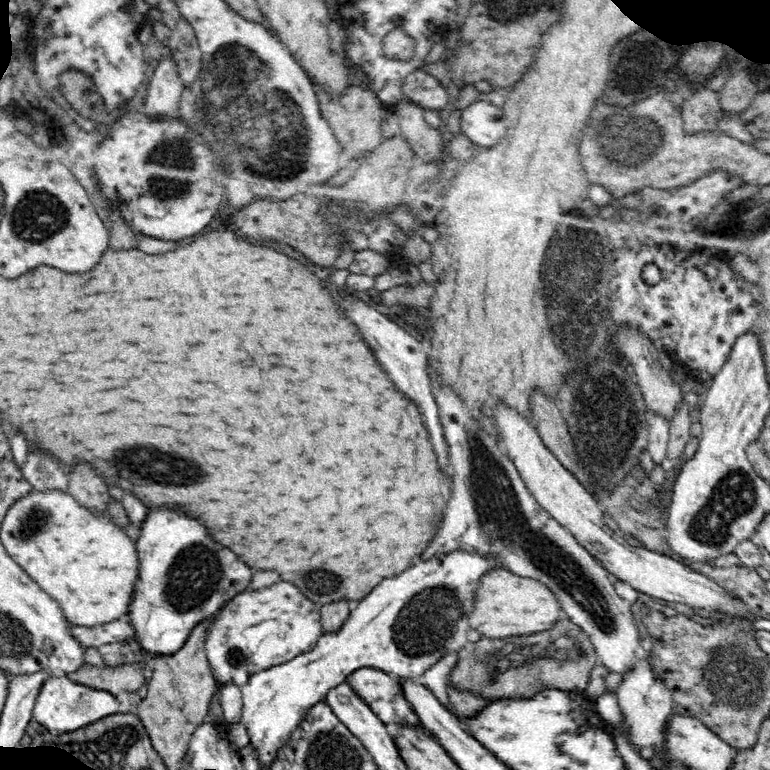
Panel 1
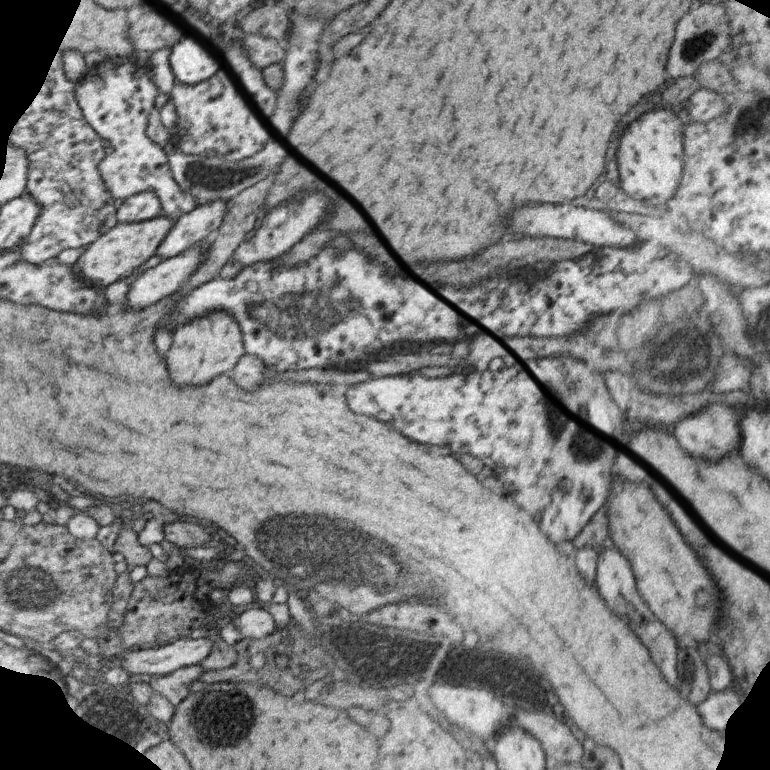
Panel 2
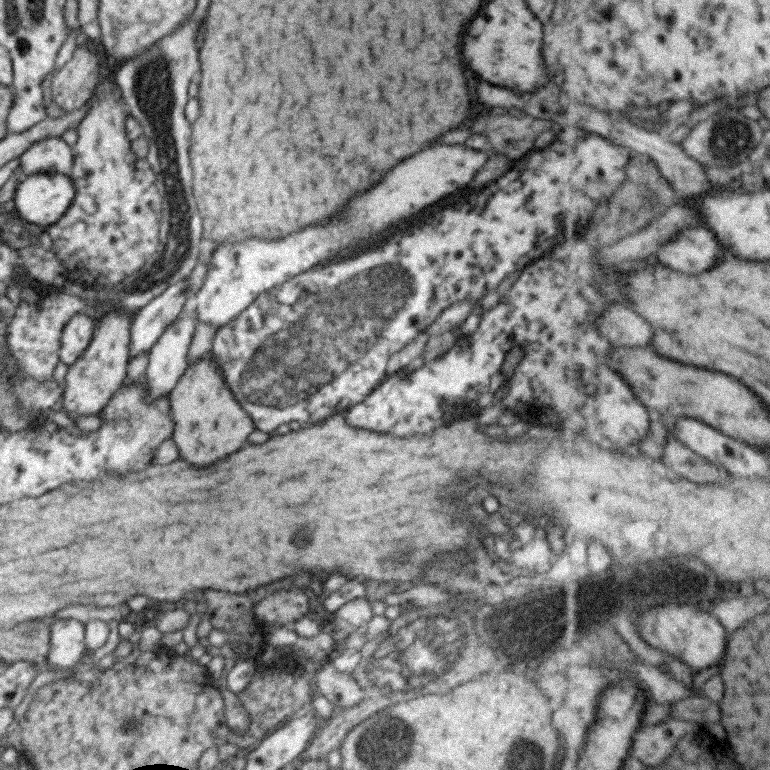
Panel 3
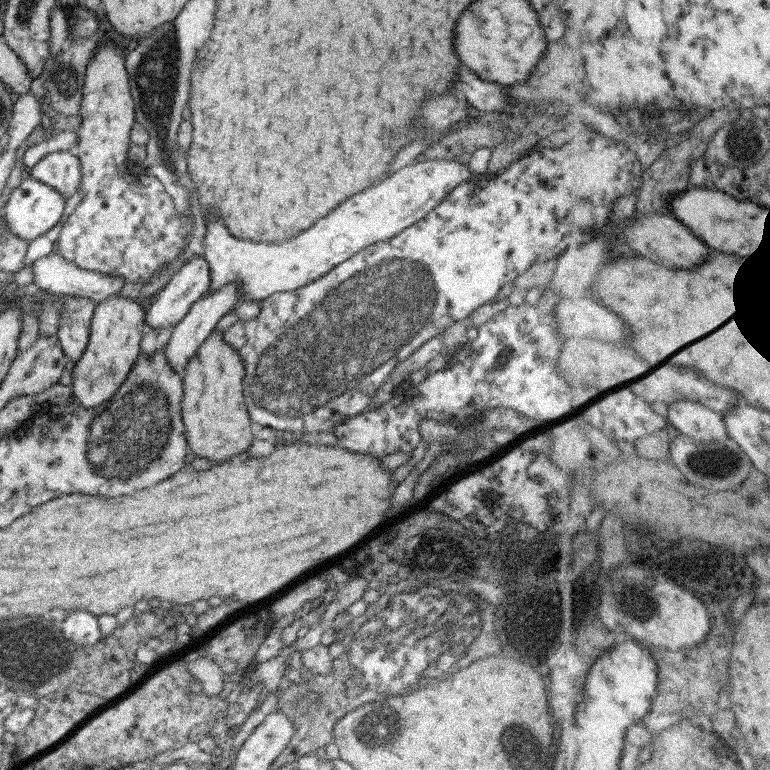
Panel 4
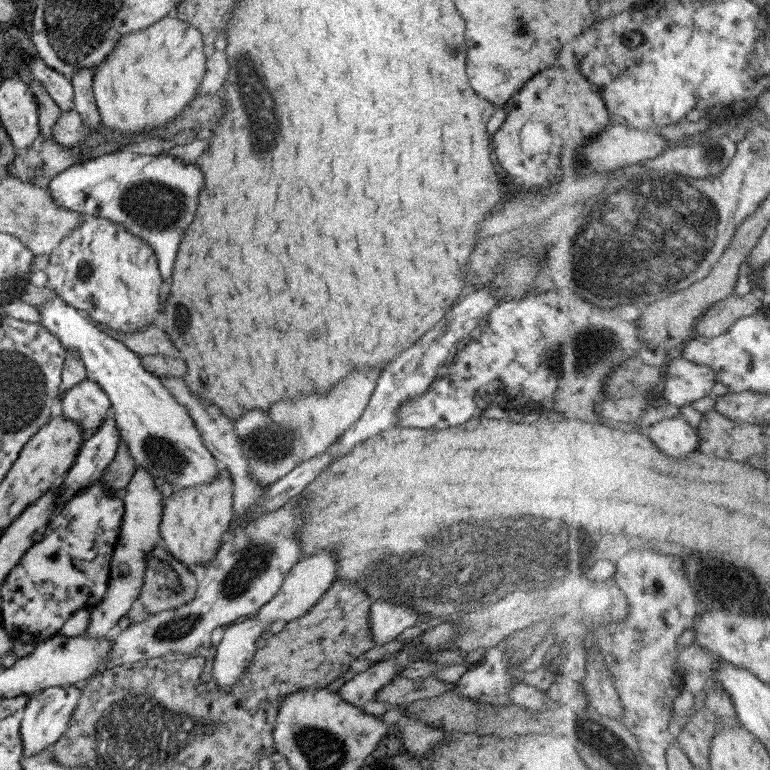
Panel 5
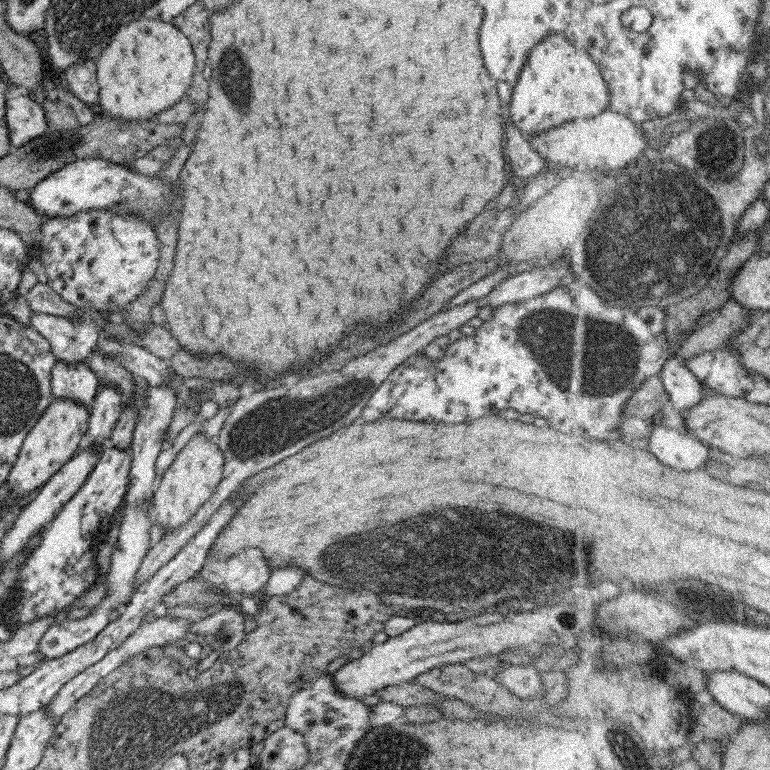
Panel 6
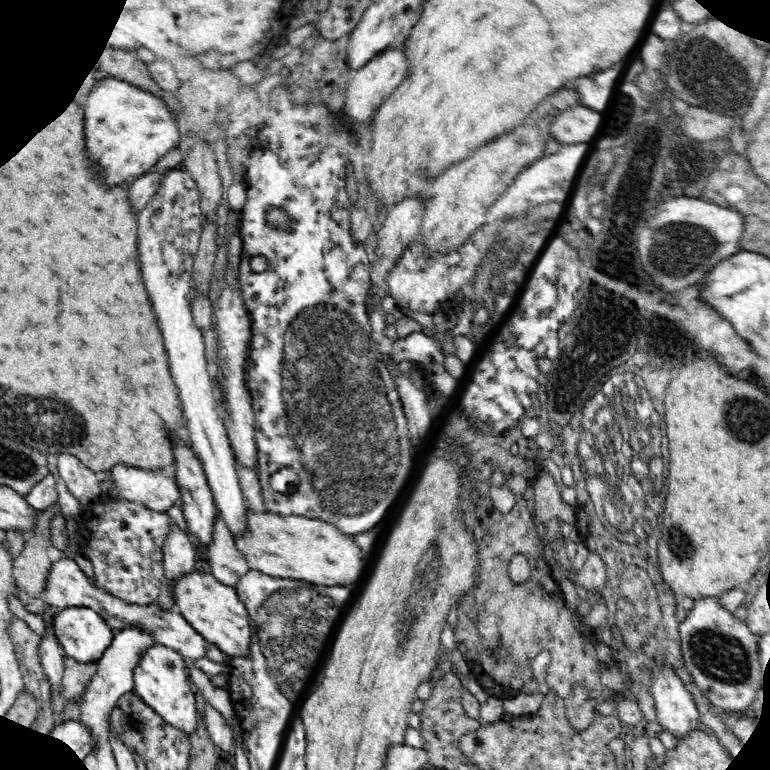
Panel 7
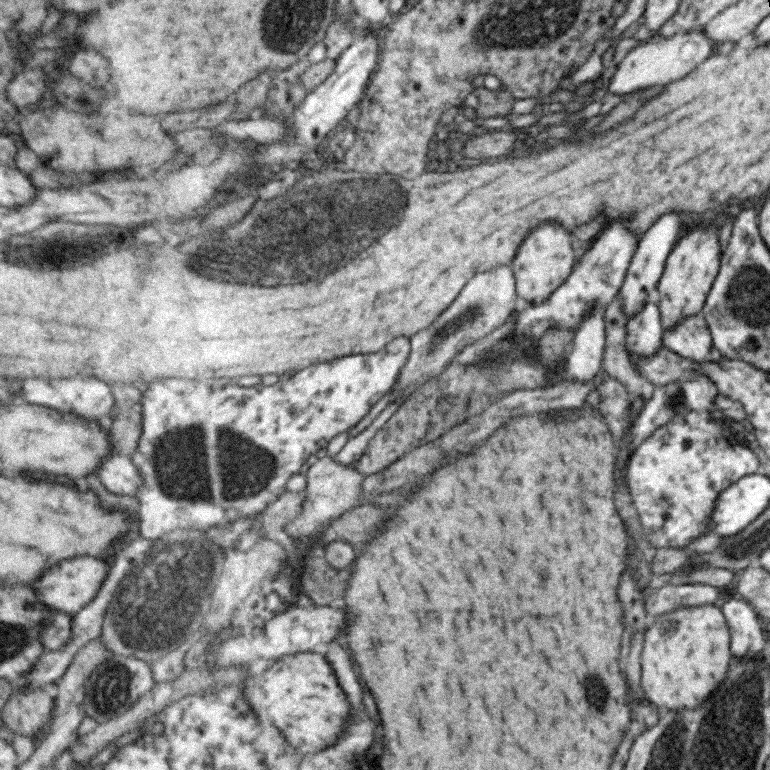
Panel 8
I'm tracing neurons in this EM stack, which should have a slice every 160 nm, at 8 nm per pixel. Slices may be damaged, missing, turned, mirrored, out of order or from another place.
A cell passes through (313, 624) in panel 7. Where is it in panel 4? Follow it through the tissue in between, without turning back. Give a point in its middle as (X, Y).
(139, 437)

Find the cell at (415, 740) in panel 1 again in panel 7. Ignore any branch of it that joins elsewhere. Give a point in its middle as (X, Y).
(211, 606)

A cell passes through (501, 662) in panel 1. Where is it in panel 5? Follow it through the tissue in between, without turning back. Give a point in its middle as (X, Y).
(168, 584)

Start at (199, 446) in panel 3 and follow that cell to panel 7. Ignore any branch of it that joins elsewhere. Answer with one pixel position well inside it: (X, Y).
(283, 545)

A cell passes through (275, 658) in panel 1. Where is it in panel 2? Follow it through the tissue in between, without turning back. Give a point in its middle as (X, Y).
(236, 113)

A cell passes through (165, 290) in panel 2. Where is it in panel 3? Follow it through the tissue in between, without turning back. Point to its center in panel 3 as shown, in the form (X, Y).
(167, 364)

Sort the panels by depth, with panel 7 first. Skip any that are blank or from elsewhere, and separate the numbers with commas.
7, 4, 3, 2, 8, 6, 5, 1

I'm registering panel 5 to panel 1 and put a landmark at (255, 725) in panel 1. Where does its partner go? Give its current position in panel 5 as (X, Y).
(22, 306)

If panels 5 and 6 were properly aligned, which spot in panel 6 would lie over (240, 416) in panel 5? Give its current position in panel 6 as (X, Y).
(229, 408)

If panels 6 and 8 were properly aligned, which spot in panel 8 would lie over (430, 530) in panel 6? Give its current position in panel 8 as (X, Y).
(330, 254)

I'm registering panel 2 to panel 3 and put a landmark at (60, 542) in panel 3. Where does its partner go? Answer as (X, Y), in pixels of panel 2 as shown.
(35, 377)

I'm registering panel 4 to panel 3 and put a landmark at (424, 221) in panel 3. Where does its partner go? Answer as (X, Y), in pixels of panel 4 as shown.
(428, 227)

